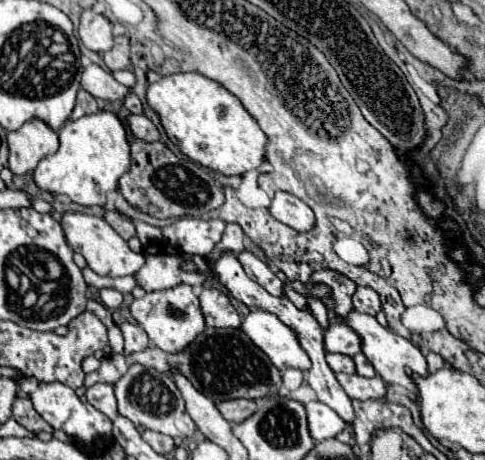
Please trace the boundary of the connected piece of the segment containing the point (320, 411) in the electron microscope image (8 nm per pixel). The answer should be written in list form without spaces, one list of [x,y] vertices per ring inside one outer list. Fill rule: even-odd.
[[[318,400],[306,404],[306,414],[308,414],[308,432],[312,434],[314,442],[334,438],[348,426],[332,408],[328,408]]]

